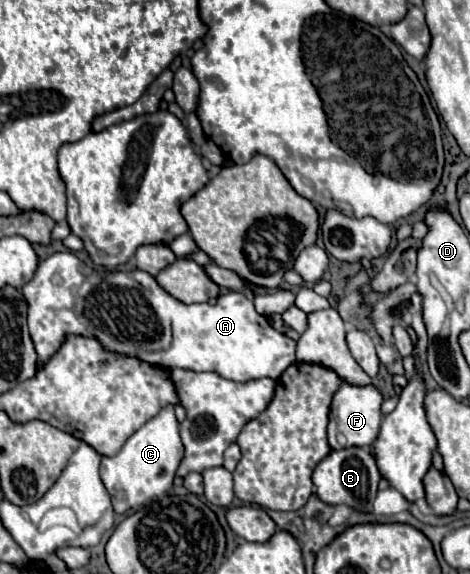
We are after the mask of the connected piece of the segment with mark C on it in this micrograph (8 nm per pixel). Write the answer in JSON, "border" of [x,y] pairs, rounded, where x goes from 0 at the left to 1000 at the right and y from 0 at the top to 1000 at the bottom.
{"border":[[[368,706],[347,709],[326,730],[296,744],[240,796],[215,800],[215,838],[228,848],[245,894],[270,894],[304,880],[313,869],[351,859],[368,845],[372,821],[389,800],[389,772],[381,761],[381,737],[368,720]]]}

